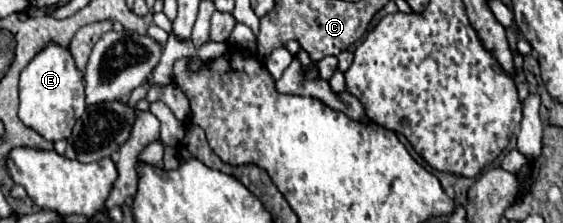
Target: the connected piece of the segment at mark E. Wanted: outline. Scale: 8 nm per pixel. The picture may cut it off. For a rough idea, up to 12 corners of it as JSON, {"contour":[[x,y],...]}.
{"contour":[[56,41],[20,73],[20,121],[70,137],[84,79]]}

